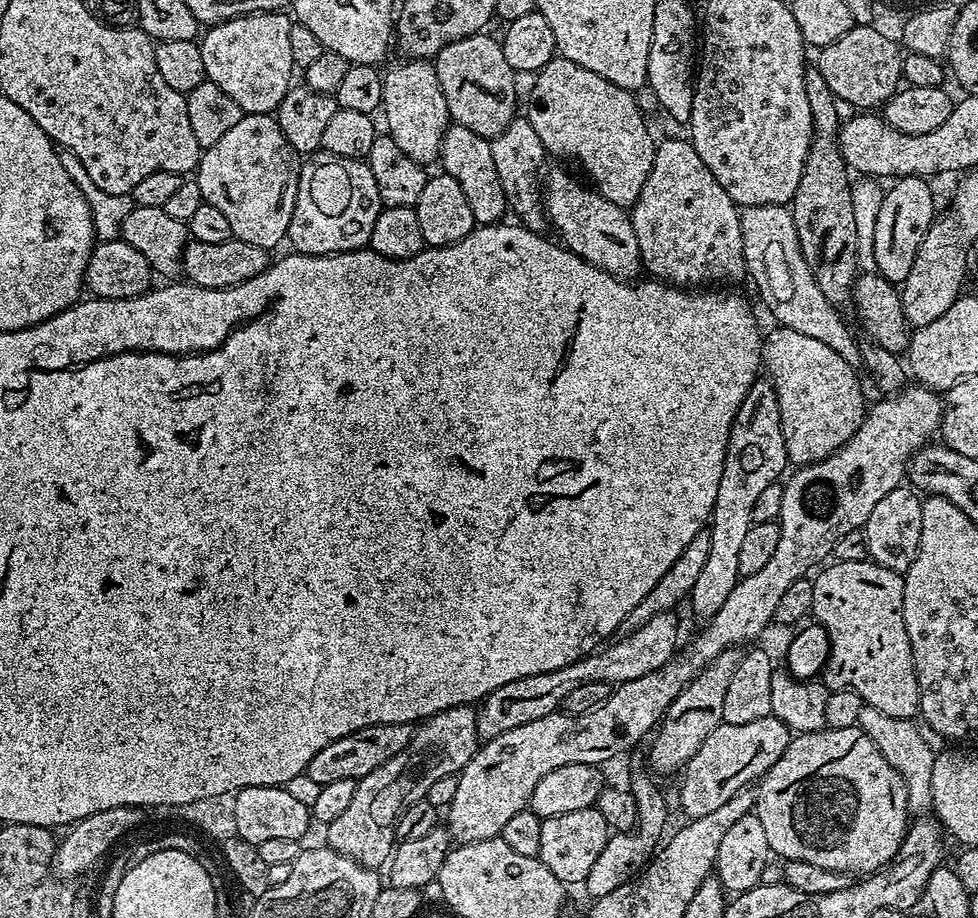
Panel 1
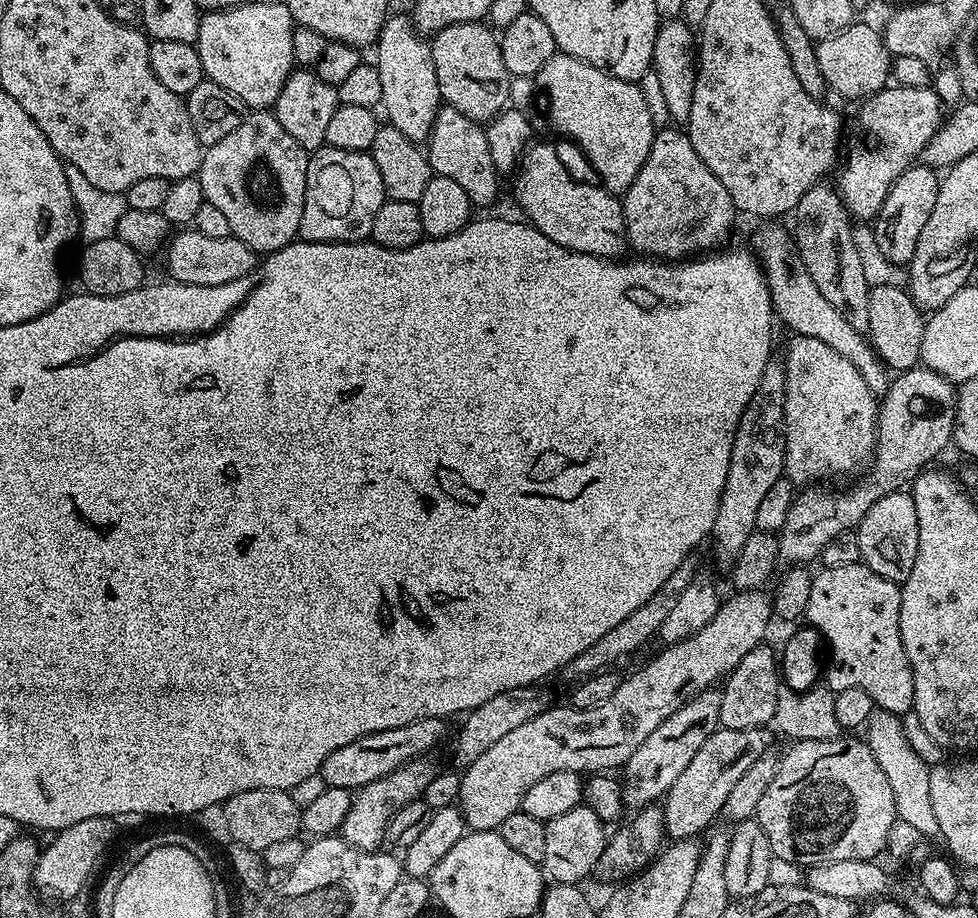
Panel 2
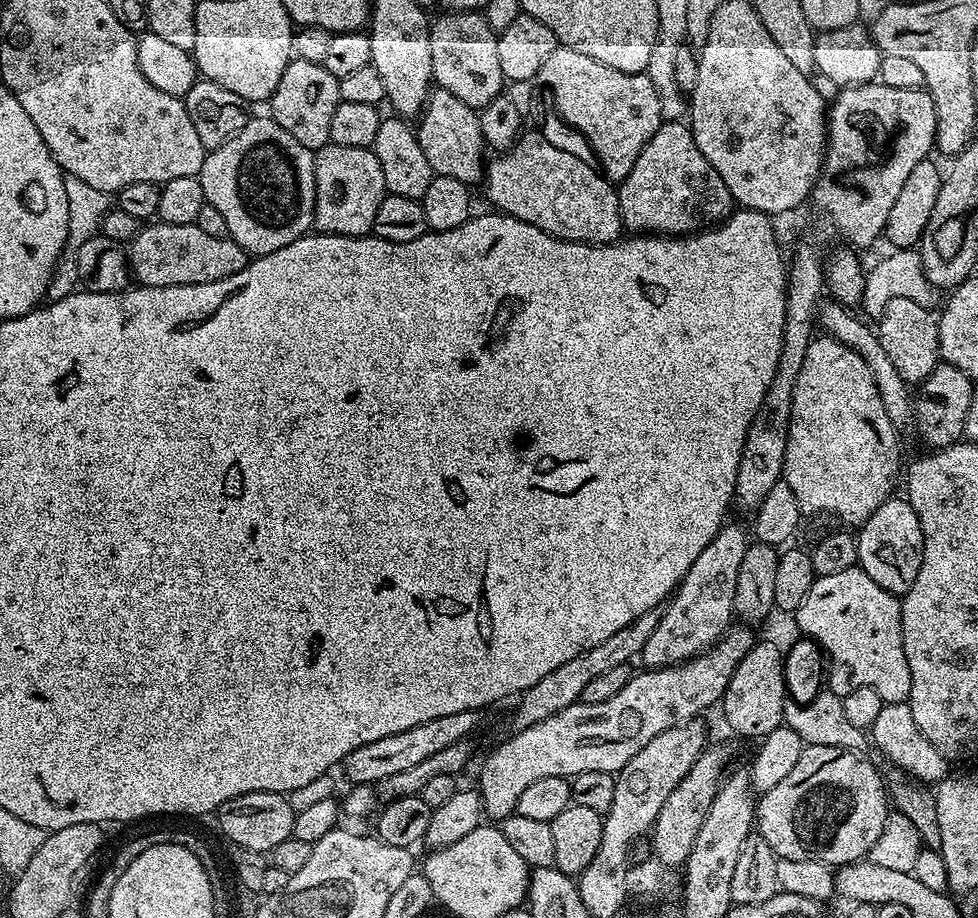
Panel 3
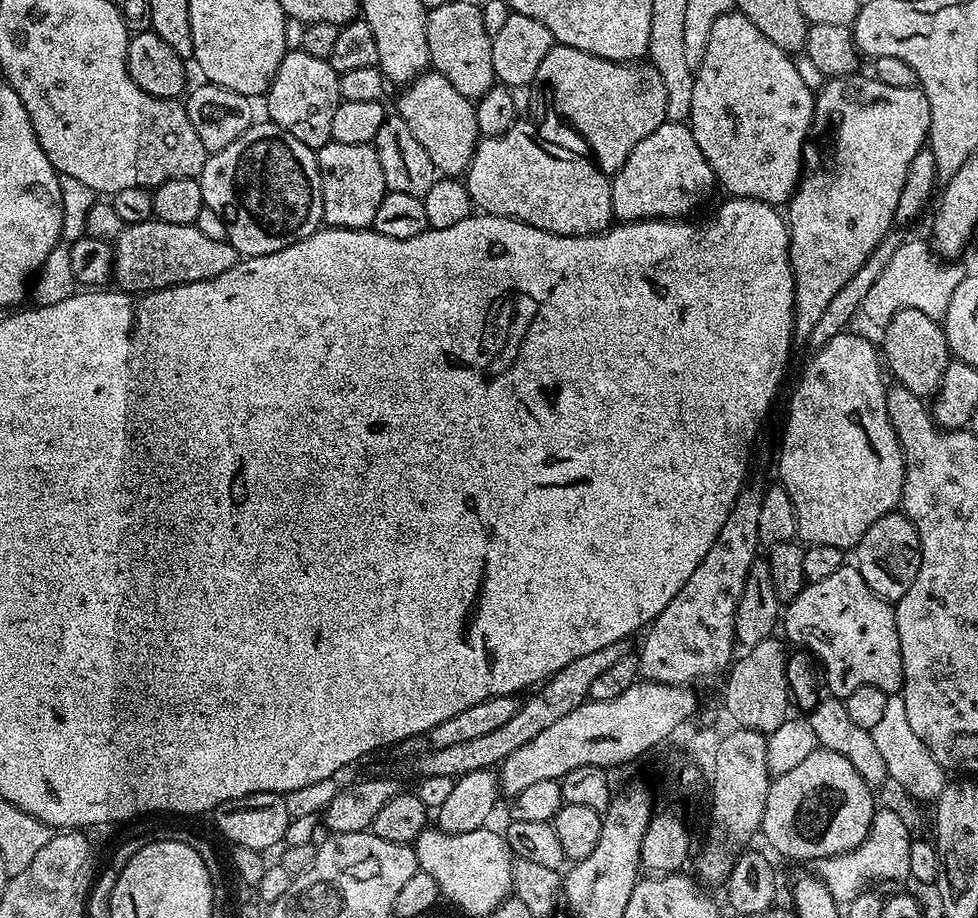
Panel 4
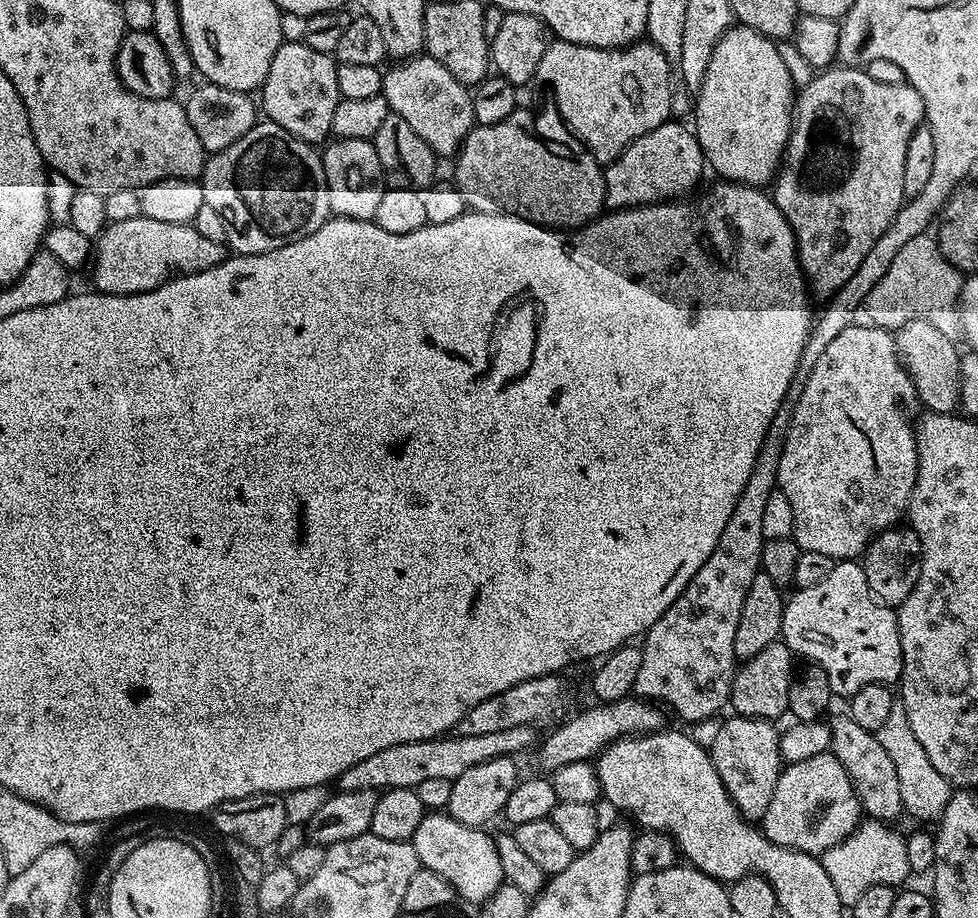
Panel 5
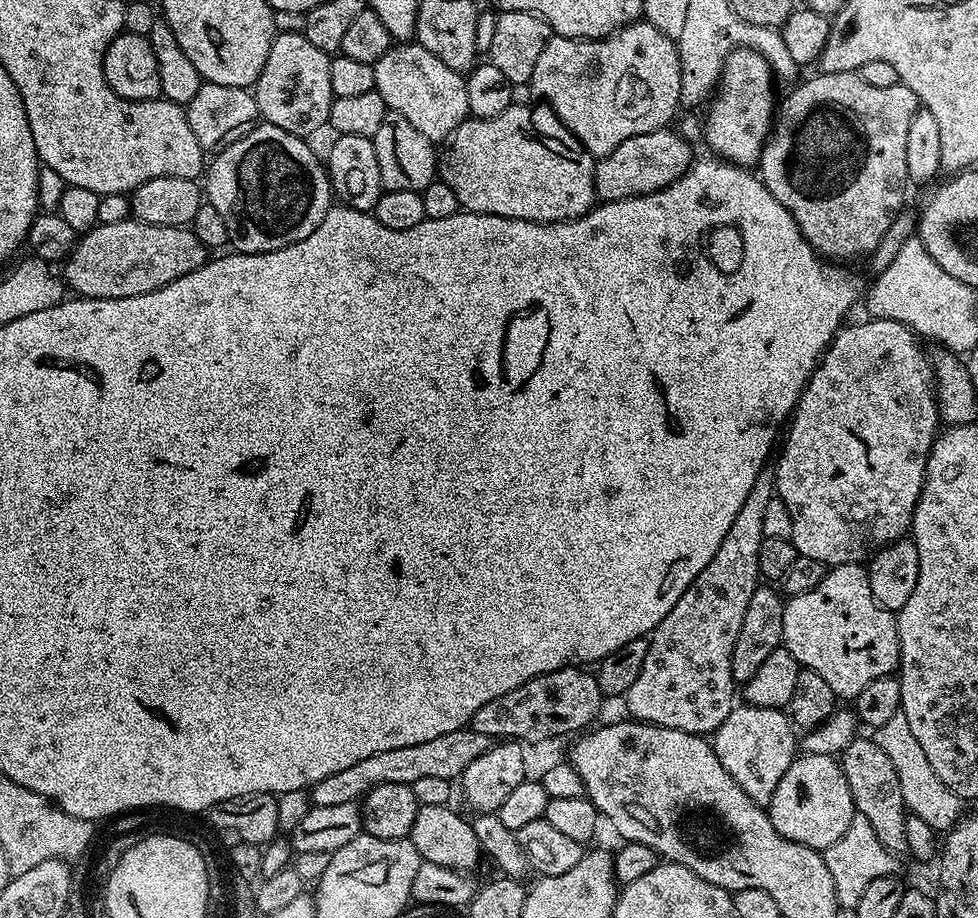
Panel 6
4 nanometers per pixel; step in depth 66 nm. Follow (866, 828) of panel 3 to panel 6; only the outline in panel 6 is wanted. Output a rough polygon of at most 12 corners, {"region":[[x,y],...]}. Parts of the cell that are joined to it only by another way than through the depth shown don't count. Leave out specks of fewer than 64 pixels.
{"region":[[797,755],[766,811],[817,850],[858,814],[839,759]]}

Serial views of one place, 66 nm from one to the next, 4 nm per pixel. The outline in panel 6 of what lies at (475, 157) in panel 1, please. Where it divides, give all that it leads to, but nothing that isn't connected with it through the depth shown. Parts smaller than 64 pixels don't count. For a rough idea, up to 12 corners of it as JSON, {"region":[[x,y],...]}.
{"region":[[415,42],[374,66],[376,91],[426,138],[469,119],[466,79]]}

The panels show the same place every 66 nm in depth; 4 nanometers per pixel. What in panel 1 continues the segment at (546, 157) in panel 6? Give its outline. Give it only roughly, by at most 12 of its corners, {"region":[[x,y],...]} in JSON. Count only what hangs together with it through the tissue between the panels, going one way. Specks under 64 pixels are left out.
{"region":[[564,168],[542,184],[559,243],[614,278],[642,265],[631,215]]}

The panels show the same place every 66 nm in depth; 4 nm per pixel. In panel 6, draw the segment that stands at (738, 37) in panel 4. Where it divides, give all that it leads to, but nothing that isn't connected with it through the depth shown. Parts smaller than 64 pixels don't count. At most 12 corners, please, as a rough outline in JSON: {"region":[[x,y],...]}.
{"region":[[755,50],[725,58],[703,143],[747,168],[778,108]]}

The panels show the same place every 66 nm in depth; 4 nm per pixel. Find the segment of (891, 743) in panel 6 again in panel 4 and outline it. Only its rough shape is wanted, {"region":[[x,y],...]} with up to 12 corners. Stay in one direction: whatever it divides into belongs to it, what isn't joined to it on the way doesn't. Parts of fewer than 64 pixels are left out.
{"region":[[903,695],[871,728],[888,780],[935,802],[946,773],[914,734]]}

